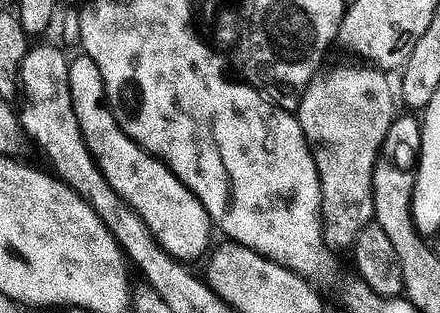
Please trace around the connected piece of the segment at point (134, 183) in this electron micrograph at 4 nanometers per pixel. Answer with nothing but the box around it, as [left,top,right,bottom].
[69,56,213,264]

